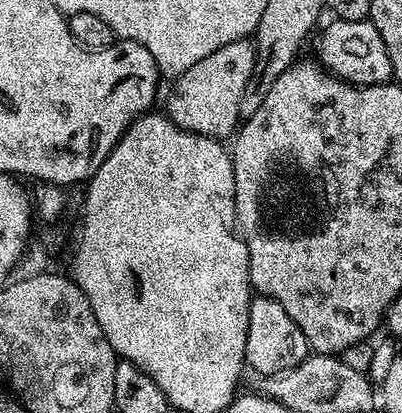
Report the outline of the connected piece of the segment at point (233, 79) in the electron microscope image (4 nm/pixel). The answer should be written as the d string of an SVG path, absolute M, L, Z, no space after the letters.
M249 41L224 44L173 79L171 86L174 87L166 98L164 113L182 130L215 140L229 139L239 125L238 105L242 102L242 93L247 93L253 72L254 48Z

